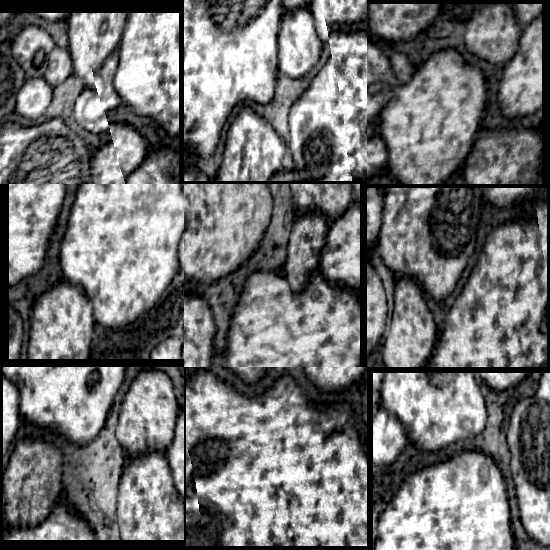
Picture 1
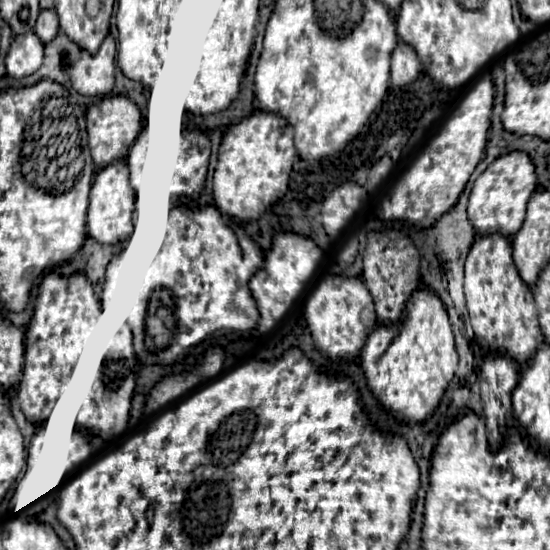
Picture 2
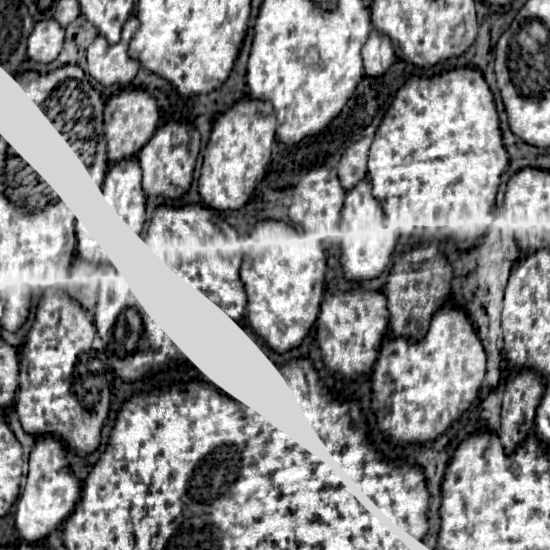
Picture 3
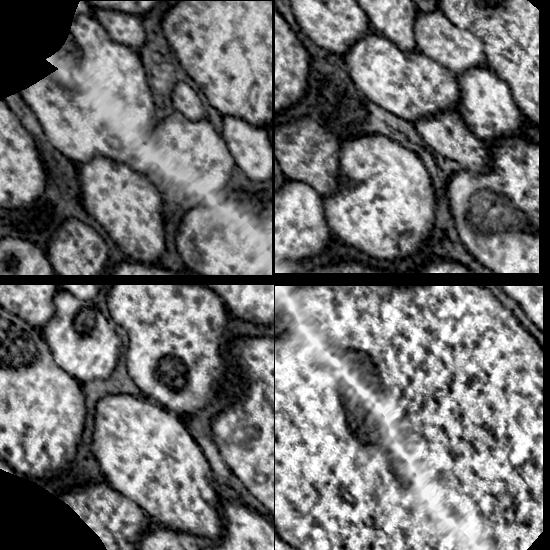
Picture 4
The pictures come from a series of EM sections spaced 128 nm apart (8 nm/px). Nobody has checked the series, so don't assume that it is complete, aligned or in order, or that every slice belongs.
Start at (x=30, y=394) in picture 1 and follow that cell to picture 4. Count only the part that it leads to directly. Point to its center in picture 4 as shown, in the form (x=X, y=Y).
(x=249, y=57)

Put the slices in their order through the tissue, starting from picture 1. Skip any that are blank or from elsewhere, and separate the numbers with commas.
1, 3, 2, 4

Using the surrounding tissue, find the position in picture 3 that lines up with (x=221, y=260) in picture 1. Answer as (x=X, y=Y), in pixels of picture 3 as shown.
(x=429, y=438)

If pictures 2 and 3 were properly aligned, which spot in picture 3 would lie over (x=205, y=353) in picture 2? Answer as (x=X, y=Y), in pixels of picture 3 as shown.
(x=167, y=356)

